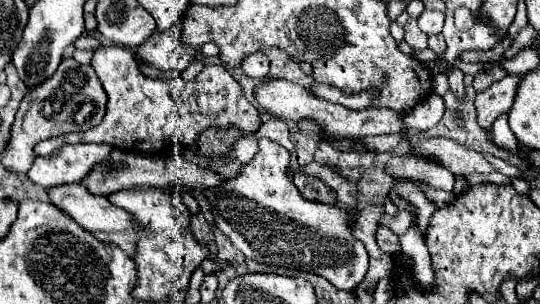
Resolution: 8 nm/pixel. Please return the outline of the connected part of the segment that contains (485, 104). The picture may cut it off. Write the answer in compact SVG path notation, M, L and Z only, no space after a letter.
M507 75L501 81L495 81L485 91L477 93L475 107L477 107L479 127L491 127L491 123L501 113L507 113L513 107L519 81L521 81L521 75Z

